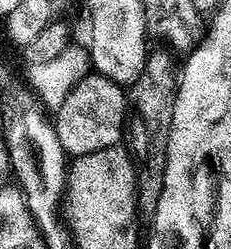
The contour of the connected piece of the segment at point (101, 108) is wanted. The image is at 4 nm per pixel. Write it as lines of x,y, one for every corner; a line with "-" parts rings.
88,73
54,111
54,125
65,155
72,158
117,145
126,134
125,87
101,74

